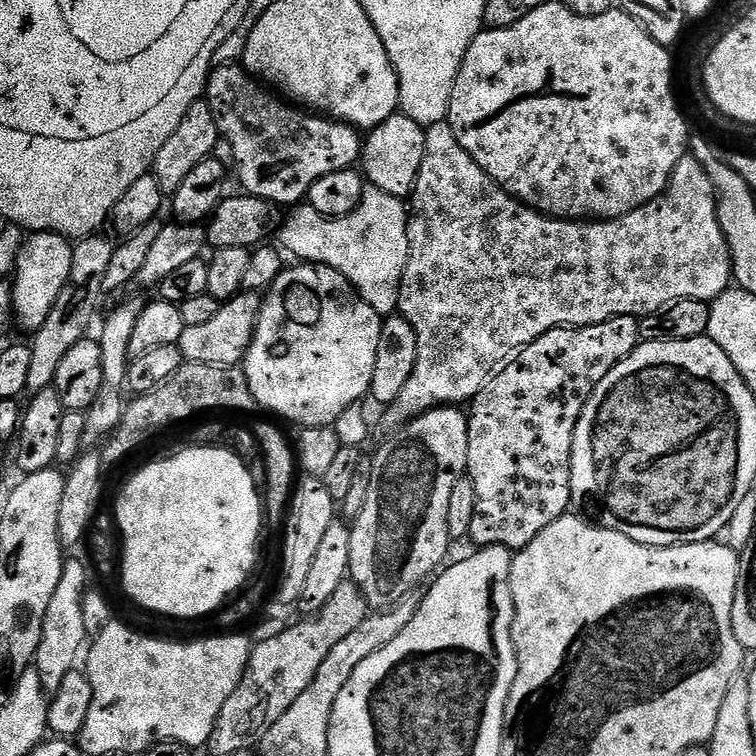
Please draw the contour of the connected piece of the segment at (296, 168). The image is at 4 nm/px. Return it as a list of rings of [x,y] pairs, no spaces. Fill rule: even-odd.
[[[239,63],[213,67],[208,77],[206,103],[214,114],[221,137],[230,142],[234,176],[235,179],[236,176],[240,179],[240,184],[244,187],[241,189],[247,195],[262,198],[273,206],[279,206],[279,204],[296,206],[307,197],[314,182],[318,182],[318,178],[326,178],[326,174],[346,170],[359,161],[362,136],[352,125],[343,124],[341,120],[333,120],[323,114],[313,114],[311,111],[301,110],[291,103],[288,105],[283,102],[288,103],[279,95],[269,91],[257,77],[252,76]]]

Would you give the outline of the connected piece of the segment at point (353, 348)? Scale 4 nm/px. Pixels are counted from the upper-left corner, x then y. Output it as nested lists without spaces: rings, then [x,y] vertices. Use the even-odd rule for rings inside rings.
[[[296,262],[293,265],[293,268],[292,265],[285,267],[276,281],[263,293],[260,317],[256,323],[256,329],[252,335],[248,352],[244,355],[242,367],[246,378],[250,382],[250,390],[261,409],[269,408],[270,411],[277,412],[278,415],[285,416],[288,420],[293,420],[296,426],[306,428],[332,426],[335,425],[338,414],[342,414],[342,410],[346,410],[346,406],[359,404],[365,399],[363,396],[367,397],[369,395],[372,379],[374,378],[374,354],[378,350],[378,334],[380,333],[382,317],[358,295],[348,279],[342,274],[338,274],[338,270],[321,264]]]

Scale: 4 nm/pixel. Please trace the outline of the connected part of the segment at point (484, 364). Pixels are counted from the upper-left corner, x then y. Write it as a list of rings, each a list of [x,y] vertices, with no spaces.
[[[447,122],[443,124],[429,124],[426,128],[426,150],[422,158],[420,173],[416,179],[416,186],[410,197],[410,215],[408,217],[408,241],[410,254],[406,262],[406,270],[402,274],[400,283],[399,315],[406,318],[414,326],[418,334],[418,362],[414,366],[414,374],[406,382],[402,394],[394,403],[387,405],[384,412],[385,433],[400,431],[404,425],[414,418],[426,414],[432,408],[445,406],[460,406],[465,402],[475,400],[476,396],[487,386],[488,381],[496,375],[498,369],[505,362],[512,359],[520,349],[533,344],[542,334],[561,326],[585,328],[588,324],[601,324],[613,320],[615,316],[635,316],[643,318],[662,310],[668,304],[679,300],[703,300],[711,302],[727,292],[733,283],[732,255],[728,249],[728,239],[722,234],[722,226],[718,222],[716,213],[718,201],[716,187],[710,182],[706,170],[690,154],[685,154],[678,162],[674,174],[668,183],[668,189],[658,198],[646,202],[638,210],[620,216],[617,220],[558,220],[555,216],[546,216],[523,204],[504,188],[499,188],[487,174],[462,150],[458,138],[454,138],[454,130]]]

